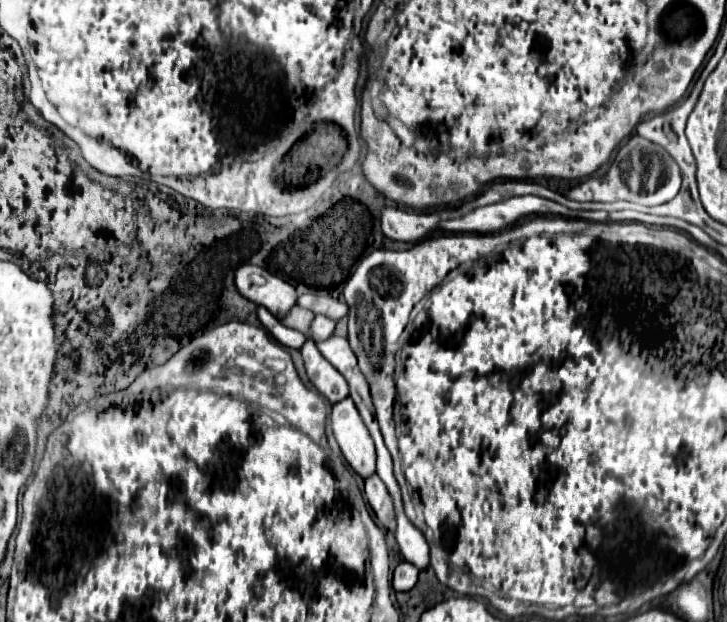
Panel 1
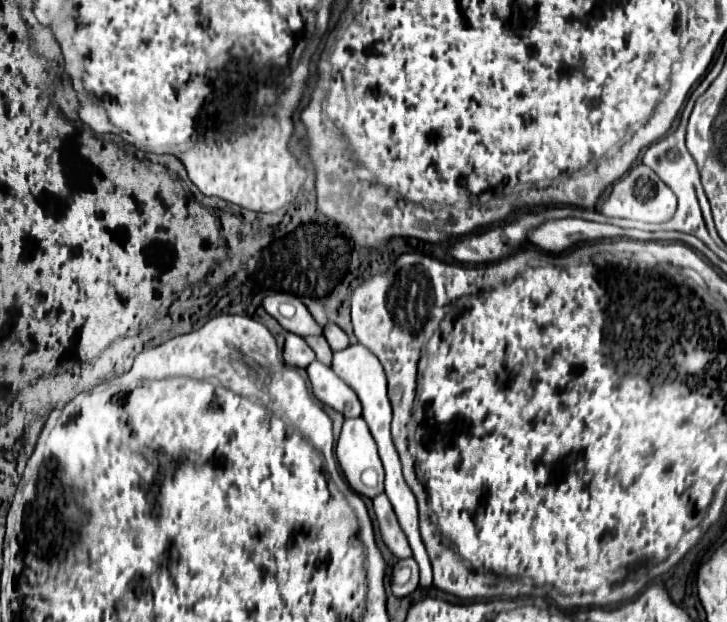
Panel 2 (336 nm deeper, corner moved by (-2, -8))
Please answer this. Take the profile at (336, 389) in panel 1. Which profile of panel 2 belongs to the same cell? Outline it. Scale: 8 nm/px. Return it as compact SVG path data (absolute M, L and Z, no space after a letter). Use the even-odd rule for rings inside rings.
M315 360L309 364L307 374L311 380L313 394L319 402L341 412L345 418L361 416L361 402L357 394L329 366L319 364Z

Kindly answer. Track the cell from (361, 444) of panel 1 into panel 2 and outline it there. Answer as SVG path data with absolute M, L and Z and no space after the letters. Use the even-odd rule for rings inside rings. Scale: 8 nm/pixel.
M347 418L345 420L341 436L339 436L337 446L335 446L335 456L337 456L337 462L339 462L341 470L343 470L349 486L357 494L367 496L367 498L375 498L377 494L383 492L383 464L379 460L375 440L373 440L373 436L371 436L371 432L369 432L363 418Z

